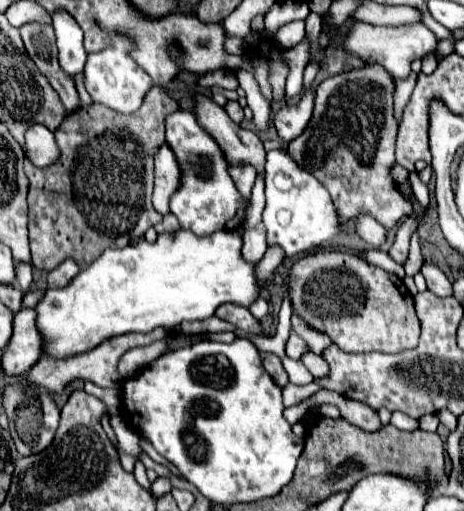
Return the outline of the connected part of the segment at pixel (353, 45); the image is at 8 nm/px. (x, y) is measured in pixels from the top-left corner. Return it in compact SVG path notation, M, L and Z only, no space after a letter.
M359 22L351 28L351 32L345 38L345 46L349 52L363 58L367 64L379 62L395 78L407 78L411 74L411 62L423 58L429 52L435 52L437 42L439 42L437 36L423 24L407 24L393 28L393 26L371 26Z

